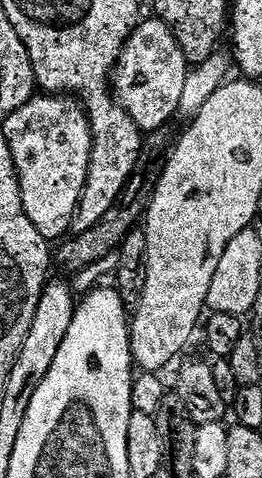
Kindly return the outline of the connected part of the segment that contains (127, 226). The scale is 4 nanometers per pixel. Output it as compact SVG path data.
M159 127L157 131L149 131L144 135L144 148L140 150L138 161L134 165L134 173L126 181L123 193L110 205L110 210L102 216L98 225L90 225L86 233L78 233L65 238L55 248L54 263L64 271L80 271L91 263L100 263L103 259L111 260L119 252L131 231L137 230L138 224L147 216L148 206L158 189L158 181L164 172L165 162L174 146L174 135L168 127Z

